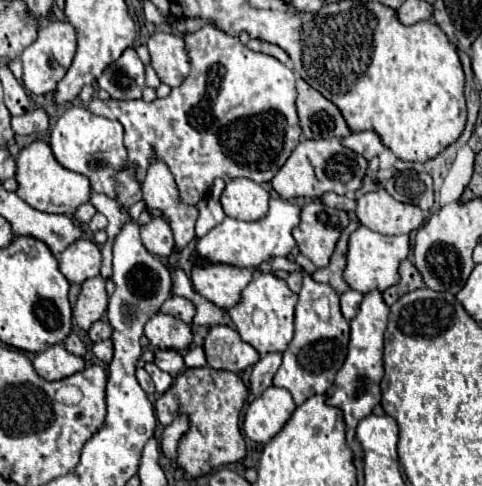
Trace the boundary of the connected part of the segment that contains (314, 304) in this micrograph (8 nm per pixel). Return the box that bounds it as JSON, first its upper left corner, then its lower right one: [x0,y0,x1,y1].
[255,257,349,406]

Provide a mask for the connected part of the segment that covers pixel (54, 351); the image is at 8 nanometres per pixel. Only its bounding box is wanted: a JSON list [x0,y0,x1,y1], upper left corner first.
[33,344,85,382]

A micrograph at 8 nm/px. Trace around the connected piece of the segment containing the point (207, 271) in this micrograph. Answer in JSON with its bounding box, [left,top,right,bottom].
[191,264,253,308]

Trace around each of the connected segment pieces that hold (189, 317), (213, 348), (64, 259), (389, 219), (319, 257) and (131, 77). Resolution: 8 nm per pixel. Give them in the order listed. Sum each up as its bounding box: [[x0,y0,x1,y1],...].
[[161,296,195,324],[203,324,261,374],[59,238,103,284],[357,190,425,234],[293,200,349,268],[97,48,145,100]]

